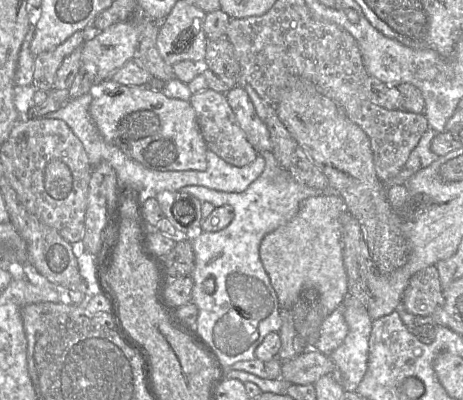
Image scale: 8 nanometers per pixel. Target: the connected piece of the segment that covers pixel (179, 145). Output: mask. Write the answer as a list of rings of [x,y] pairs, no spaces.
[[[119,86],[93,99],[89,114],[106,142],[150,170],[203,172],[207,169],[208,148],[188,101],[167,98],[149,86]]]

